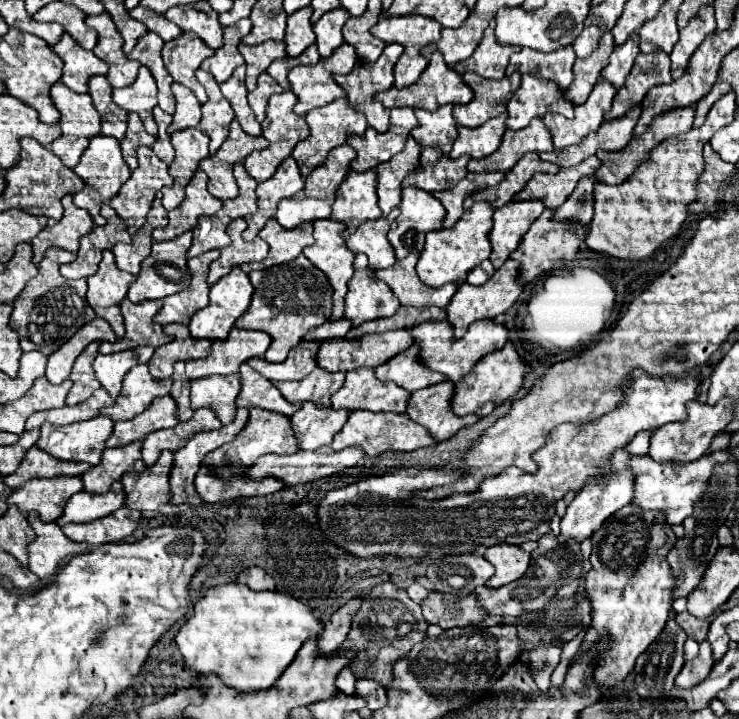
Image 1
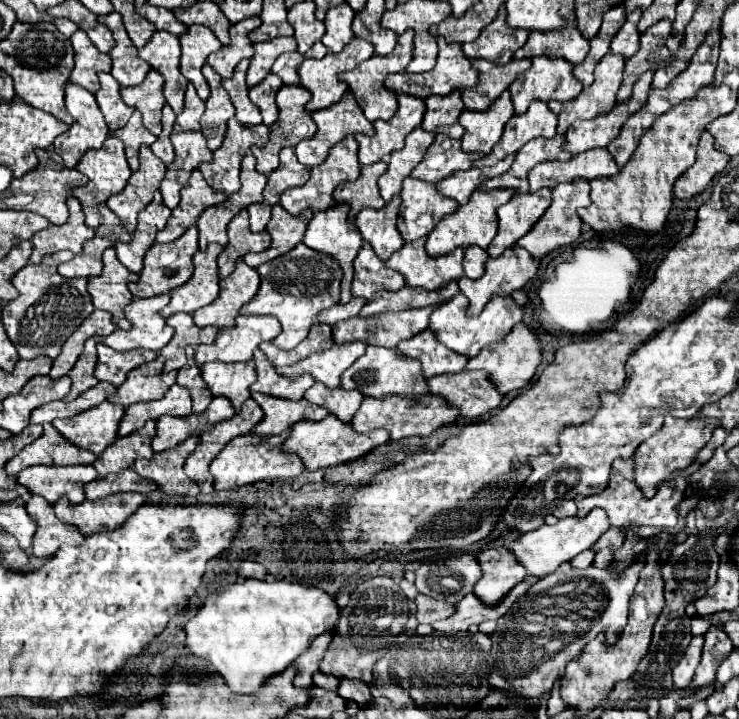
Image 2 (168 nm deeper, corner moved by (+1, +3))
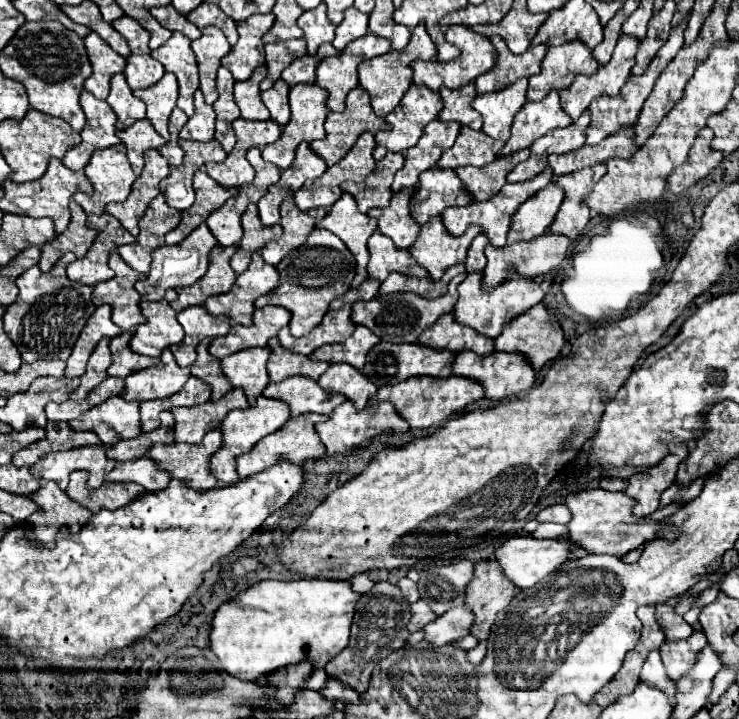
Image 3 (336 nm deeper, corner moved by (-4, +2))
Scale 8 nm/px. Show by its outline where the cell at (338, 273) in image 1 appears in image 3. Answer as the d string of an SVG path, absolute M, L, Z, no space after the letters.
M343 192L343 196L329 208L327 216L321 222L317 222L317 226L337 234L353 252L357 260L357 274L351 286L359 286L363 280L367 280L367 262L369 262L367 240L377 230L375 218L359 212L355 198Z

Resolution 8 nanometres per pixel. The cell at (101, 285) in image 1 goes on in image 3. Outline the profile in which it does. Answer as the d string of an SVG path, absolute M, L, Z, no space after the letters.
M117 252L111 254L109 266L115 270L115 276L107 282L99 282L93 288L93 302L95 306L111 304L113 322L123 330L131 330L133 326L139 326L145 320L139 308L141 294L133 288L133 284L143 276L129 268Z

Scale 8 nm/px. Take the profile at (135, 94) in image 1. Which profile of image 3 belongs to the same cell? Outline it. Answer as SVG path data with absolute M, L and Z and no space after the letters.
M165 72L165 76L157 84L143 88L143 90L133 90L133 94L147 104L147 118L151 120L153 128L165 140L169 140L167 122L169 122L169 116L175 108L177 96L179 96L179 86L177 86L175 74Z

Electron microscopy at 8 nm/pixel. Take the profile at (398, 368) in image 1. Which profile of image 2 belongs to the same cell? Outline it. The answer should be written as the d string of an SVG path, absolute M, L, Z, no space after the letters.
M428 329L418 333L418 337L401 341L397 348L408 359L422 363L424 379L442 373L458 373L468 363L466 357L458 357L458 353L450 353L450 349L438 345L438 341L434 341L434 333Z

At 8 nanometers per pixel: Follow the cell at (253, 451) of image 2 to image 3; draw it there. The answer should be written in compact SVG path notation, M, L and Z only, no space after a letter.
M301 414L301 416L295 416L295 418L289 418L279 430L267 434L267 438L261 438L251 452L247 454L241 454L237 458L237 472L239 472L239 478L247 478L251 474L257 474L269 466L273 466L275 462L279 462L279 458L287 460L287 462L293 462L293 464L305 464L309 460L317 460L317 458L323 458L325 456L325 446L323 442L319 440L319 434L315 432L315 422L309 420L309 418L317 418L319 420L327 420L327 416L315 416L315 414Z

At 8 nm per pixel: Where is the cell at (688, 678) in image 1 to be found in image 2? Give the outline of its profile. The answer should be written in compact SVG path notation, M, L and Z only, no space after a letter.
M696 635L692 637L690 641L690 647L686 651L686 655L682 657L682 661L674 667L672 675L674 675L674 685L684 689L690 685L694 673L696 673L696 667L700 663L700 653L702 653L702 645L704 645L704 637L702 635Z

